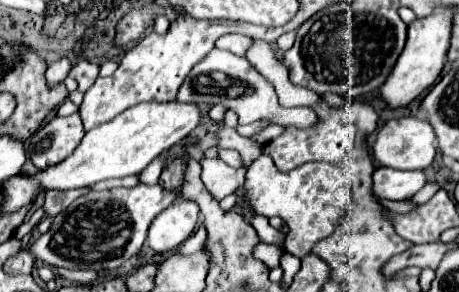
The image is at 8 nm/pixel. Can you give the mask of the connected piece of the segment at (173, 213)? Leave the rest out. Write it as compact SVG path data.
M176 200L150 224L148 246L154 252L176 250L198 226L200 210L196 202Z

